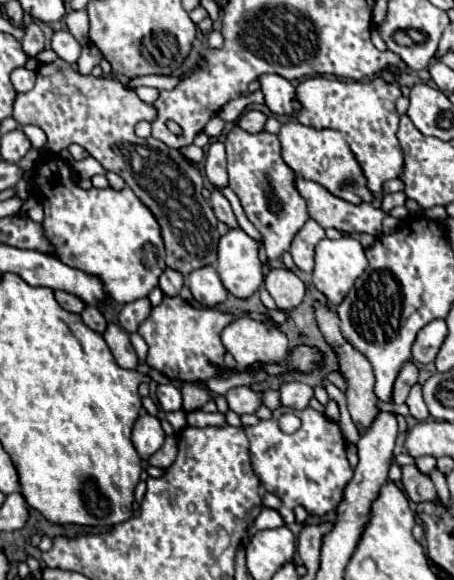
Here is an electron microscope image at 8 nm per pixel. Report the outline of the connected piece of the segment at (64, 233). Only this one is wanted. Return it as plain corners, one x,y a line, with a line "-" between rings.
47,157
45,163
37,169
33,183
45,209
45,219
41,223
43,235
53,245
53,255
59,261
83,273
99,277
103,281
103,287
107,289
107,297
119,305
127,305
149,295
149,291
159,283
161,271
165,269
165,249
159,223
129,187
125,187
123,191
115,191
111,187
83,189
79,187
73,169
61,157

